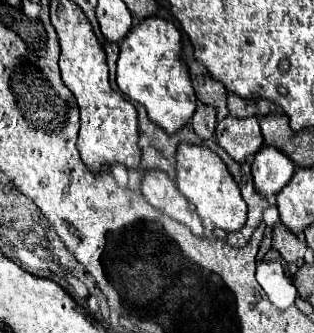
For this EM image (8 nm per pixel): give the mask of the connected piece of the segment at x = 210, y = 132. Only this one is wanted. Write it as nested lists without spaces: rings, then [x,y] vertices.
[[[199,103],[193,117],[191,117],[191,125],[193,131],[201,137],[201,139],[211,139],[215,135],[215,125],[217,125],[217,117],[215,117],[215,109],[209,105]]]

